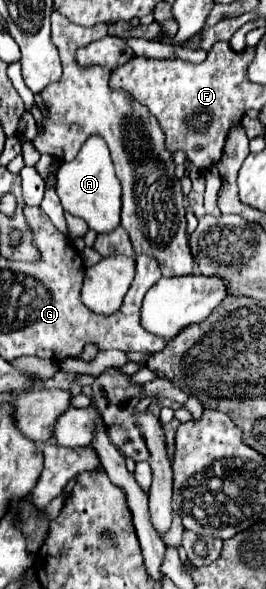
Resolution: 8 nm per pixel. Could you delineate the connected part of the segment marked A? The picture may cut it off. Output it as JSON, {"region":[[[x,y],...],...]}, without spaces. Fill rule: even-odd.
{"region":[[[89,136],[71,162],[63,162],[57,174],[57,196],[67,212],[83,218],[95,232],[111,232],[119,226],[121,184],[115,176],[107,144],[101,136]]]}

